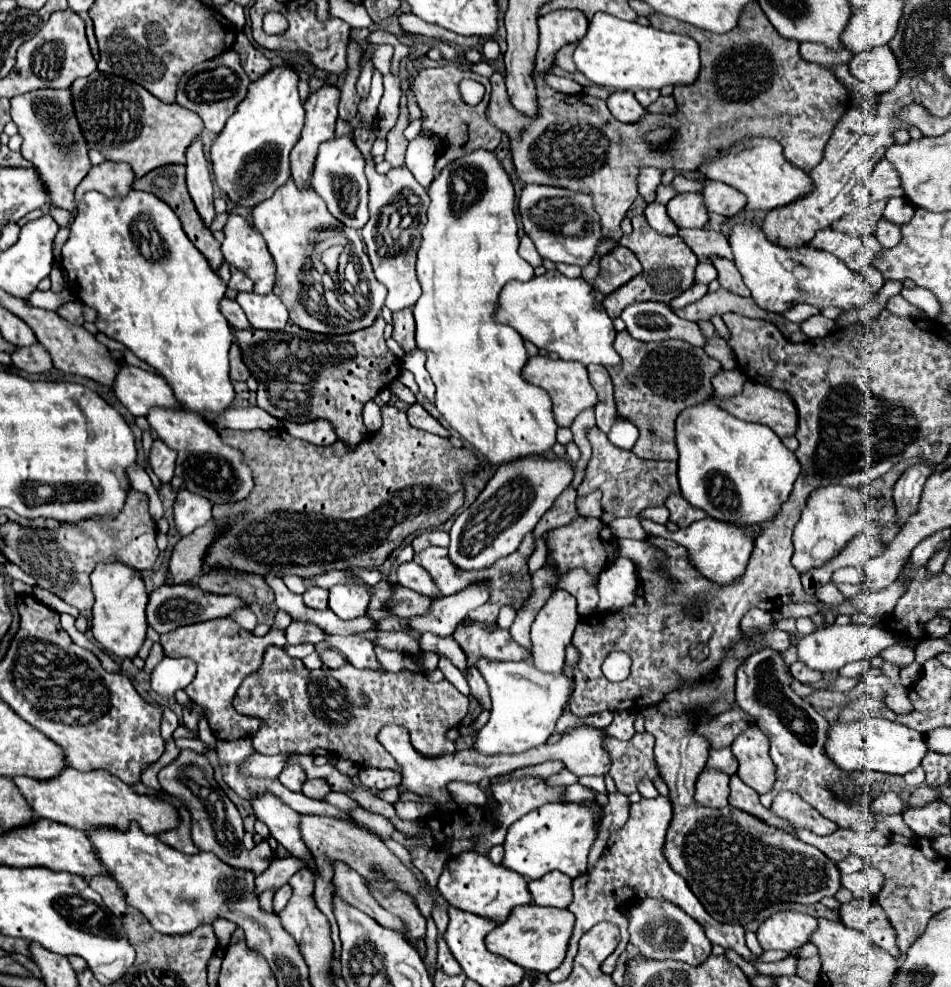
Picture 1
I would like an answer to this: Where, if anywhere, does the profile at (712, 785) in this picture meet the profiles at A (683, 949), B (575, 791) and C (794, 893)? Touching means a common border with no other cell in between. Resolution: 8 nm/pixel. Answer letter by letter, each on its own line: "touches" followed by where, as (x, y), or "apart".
A: apart
B: apart
C: touches (697, 801)

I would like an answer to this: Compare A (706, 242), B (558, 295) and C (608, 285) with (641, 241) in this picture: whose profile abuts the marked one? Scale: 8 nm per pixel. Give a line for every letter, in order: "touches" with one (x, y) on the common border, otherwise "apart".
A: touches (689, 246)
B: touches (605, 309)
C: touches (635, 275)

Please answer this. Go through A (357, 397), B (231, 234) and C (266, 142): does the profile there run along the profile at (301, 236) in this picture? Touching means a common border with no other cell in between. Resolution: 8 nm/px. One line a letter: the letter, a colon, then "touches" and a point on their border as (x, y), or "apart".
A: touches (331, 334)
B: touches (269, 253)
C: touches (272, 194)

